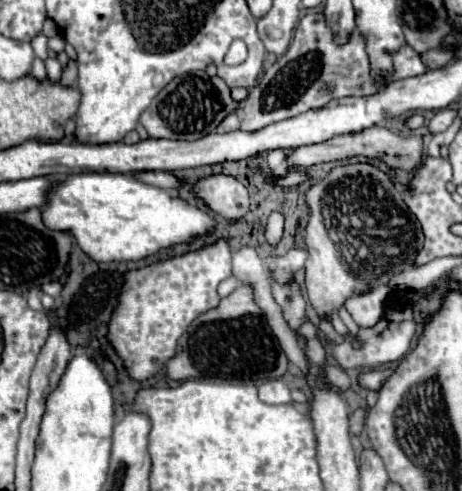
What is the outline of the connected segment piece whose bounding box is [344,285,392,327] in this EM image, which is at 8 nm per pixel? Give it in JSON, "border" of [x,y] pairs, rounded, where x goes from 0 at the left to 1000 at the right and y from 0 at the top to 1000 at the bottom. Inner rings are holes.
{"border":[[[840,580],[810,585],[801,593],[792,593],[792,601],[758,601],[758,609],[749,609],[745,625],[762,642],[771,662],[801,666],[823,650],[831,617],[844,609],[844,601],[848,601],[848,589]]]}

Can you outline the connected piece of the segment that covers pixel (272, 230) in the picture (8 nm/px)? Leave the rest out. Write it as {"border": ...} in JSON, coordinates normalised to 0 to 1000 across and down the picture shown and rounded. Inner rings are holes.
{"border":[[[593,430],[580,438],[580,454],[576,454],[576,491],[597,503],[610,491],[615,479],[615,434],[610,430]]]}

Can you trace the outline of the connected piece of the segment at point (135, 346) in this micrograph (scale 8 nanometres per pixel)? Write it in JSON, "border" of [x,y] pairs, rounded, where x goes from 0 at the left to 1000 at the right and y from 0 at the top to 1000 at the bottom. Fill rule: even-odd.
{"border":[[[472,487],[459,499],[407,511],[390,523],[355,527],[320,544],[268,556],[264,564],[268,580],[255,601],[255,621],[238,642],[229,686],[247,707],[251,723],[264,731],[264,747],[290,776],[320,776],[325,768],[333,768],[342,756],[355,752],[355,743],[377,727],[377,715],[385,711],[385,690],[394,686],[394,674],[403,674],[403,666],[411,666],[411,658],[429,642],[463,629],[476,617],[472,580],[498,560],[502,560],[502,511],[494,487]]]}

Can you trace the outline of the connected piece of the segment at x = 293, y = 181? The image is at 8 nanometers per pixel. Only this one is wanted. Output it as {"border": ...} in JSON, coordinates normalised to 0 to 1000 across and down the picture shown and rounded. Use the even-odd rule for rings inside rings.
{"border":[[[632,344],[632,348],[623,348],[623,352],[610,352],[610,356],[602,356],[602,377],[649,377],[654,369],[662,369],[667,365],[667,356],[662,356],[662,348],[654,348],[654,344]]]}

